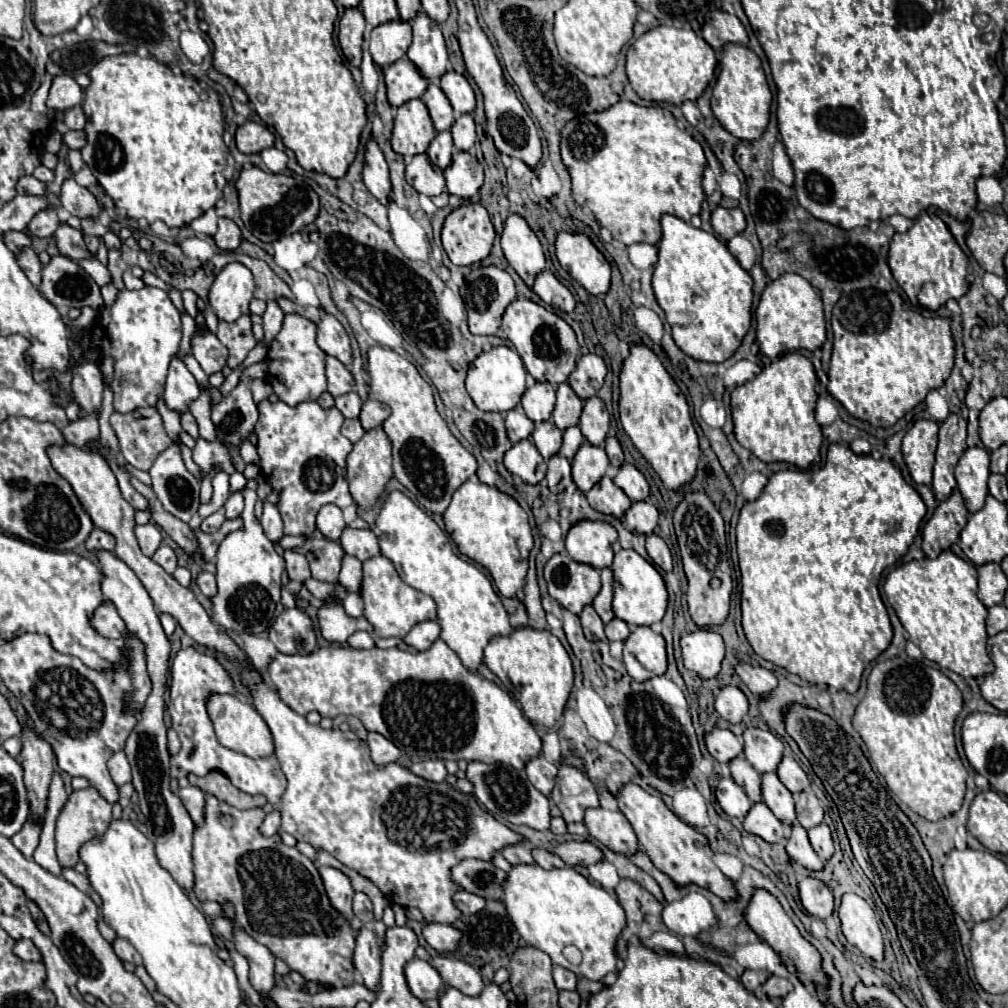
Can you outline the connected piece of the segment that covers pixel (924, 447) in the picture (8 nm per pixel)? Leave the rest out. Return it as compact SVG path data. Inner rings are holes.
M917 419L913 427L905 433L901 451L907 463L909 475L915 483L931 485L931 473L935 463L939 425L929 419Z

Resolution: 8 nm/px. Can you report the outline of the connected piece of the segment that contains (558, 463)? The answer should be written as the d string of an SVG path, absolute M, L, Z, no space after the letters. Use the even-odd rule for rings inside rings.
M557 453L555 457L549 459L549 469L547 469L547 483L549 483L549 491L551 493L569 493L569 491L575 491L575 483L571 479L571 463L561 455Z

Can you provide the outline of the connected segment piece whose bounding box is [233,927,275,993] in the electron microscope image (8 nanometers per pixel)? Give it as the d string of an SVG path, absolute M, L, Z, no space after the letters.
M233 927L233 943L235 949L249 961L249 981L259 993L267 993L273 989L275 981L275 955L253 937L249 937L243 929Z

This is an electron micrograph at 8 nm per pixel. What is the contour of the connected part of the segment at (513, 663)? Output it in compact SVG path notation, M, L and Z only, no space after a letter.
M517 627L509 635L497 635L485 647L483 661L501 679L503 687L515 697L533 725L545 729L557 727L573 689L573 665L569 653L553 633L533 627Z

